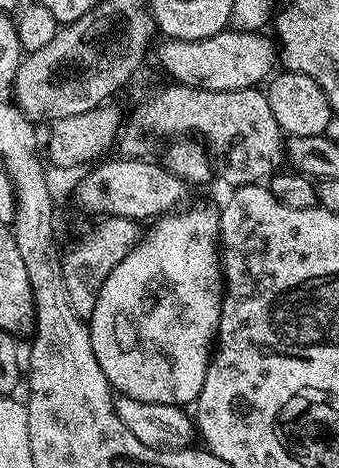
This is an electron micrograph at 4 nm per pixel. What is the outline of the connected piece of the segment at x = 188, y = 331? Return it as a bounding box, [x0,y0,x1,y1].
[87,206,223,405]

